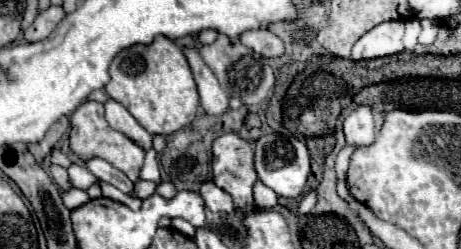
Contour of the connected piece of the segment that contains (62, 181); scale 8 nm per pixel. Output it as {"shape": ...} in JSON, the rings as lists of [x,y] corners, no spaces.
{"shape":[[[53,166],[53,168],[51,168],[51,176],[53,176],[55,184],[57,184],[63,192],[67,192],[67,190],[71,190],[71,188],[73,188],[73,186],[69,184],[69,176],[67,176],[67,170],[65,170],[65,168]]]}

